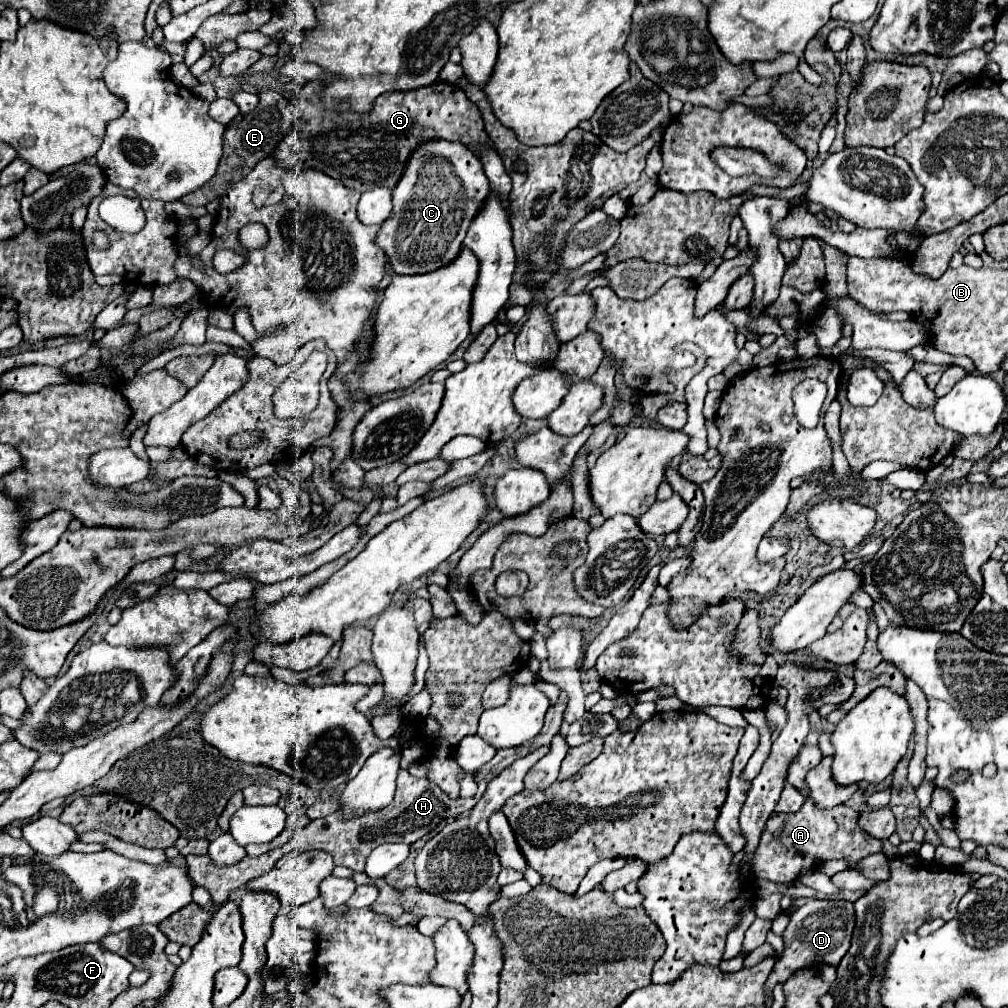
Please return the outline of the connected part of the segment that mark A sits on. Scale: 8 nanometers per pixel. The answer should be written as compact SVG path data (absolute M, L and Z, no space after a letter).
M804 802L802 810L796 814L772 814L766 822L764 836L754 854L754 874L756 878L766 878L772 882L792 882L798 878L800 868L814 868L816 860L846 860L860 862L870 854L882 852L882 840L866 834L858 824L858 812L848 806L838 806L830 810L820 810Z

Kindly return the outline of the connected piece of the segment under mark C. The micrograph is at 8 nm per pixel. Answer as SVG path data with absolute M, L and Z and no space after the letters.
M432 140L412 152L402 180L392 192L392 214L376 234L376 244L384 250L396 274L428 274L448 266L462 250L470 222L490 196L490 184L480 160L462 144Z

